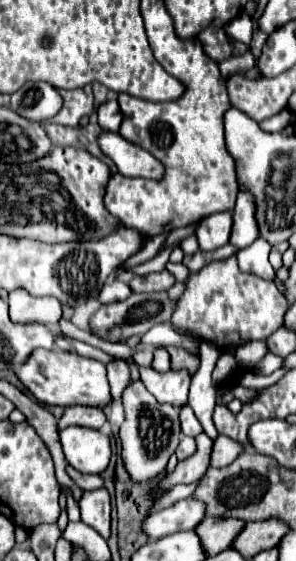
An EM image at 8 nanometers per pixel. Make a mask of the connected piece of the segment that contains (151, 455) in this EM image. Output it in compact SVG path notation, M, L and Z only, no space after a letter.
M140 379L130 381L128 387L122 391L122 403L126 419L120 427L120 439L122 439L122 459L126 471L130 473L132 481L150 481L166 469L170 455L176 451L180 443L178 409L168 403L158 403L152 397L152 393L146 391Z

